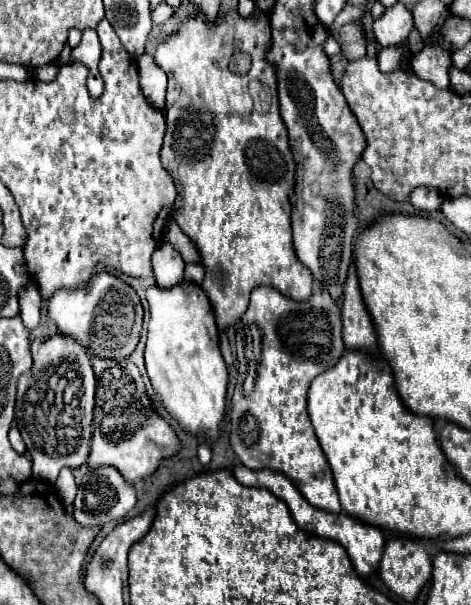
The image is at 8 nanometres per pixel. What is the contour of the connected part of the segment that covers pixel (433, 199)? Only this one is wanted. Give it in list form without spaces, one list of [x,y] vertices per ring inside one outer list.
[[[417,187],[411,193],[411,203],[417,209],[423,209],[423,211],[437,211],[441,207],[441,203],[443,203],[443,197],[435,189]]]

